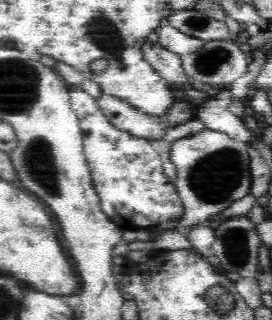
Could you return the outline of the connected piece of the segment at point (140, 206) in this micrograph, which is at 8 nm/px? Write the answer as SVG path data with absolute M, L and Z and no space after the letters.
M66 84L69 102L77 113L84 134L84 152L98 189L103 212L123 230L149 228L183 215L184 208L174 183L163 173L161 154L150 141L115 128L101 112L97 99L80 85Z

